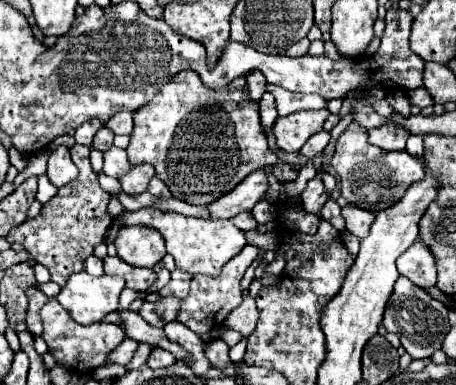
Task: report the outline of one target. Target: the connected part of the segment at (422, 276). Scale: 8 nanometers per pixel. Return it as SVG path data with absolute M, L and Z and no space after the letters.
M416 241L406 253L402 253L396 259L396 265L400 275L408 277L414 285L422 289L436 285L436 261L422 241Z

